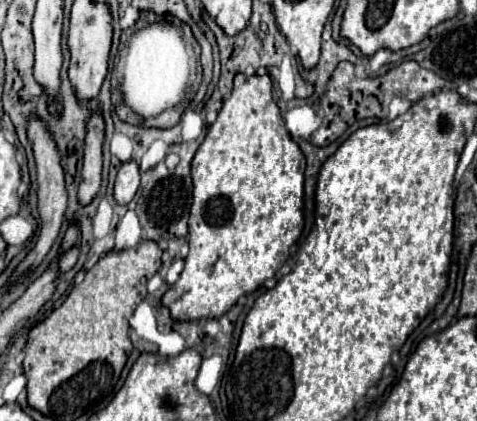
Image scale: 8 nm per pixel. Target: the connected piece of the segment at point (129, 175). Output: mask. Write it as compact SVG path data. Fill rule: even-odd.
M127 161L121 165L115 179L115 201L119 205L127 205L139 189L139 165L135 161Z

